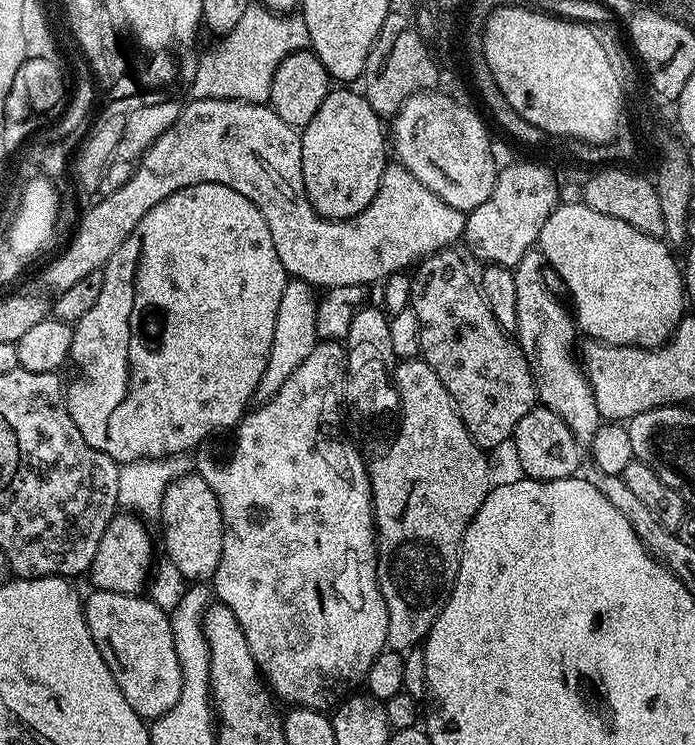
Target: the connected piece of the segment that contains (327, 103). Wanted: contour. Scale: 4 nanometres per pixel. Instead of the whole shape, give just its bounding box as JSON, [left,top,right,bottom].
[300,86,386,220]

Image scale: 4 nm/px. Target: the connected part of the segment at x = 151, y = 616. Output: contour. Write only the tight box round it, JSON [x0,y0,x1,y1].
[83,588,182,722]

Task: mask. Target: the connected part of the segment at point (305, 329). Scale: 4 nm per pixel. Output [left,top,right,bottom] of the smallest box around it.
[255,279,318,402]

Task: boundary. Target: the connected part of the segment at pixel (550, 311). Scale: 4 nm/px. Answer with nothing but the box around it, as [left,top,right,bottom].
[512,246,602,445]

